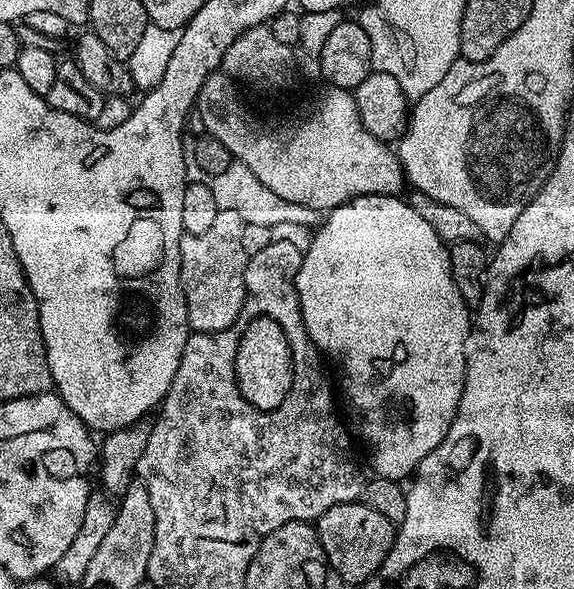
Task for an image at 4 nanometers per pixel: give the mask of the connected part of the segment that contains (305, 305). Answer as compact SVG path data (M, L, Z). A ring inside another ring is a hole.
M386 194L362 196L334 207L327 211L324 221L313 234L316 235L313 236L308 250L306 246L303 251L300 271L296 277L296 291L304 327L317 350L327 357L329 354L340 365L340 386L344 389L345 400L348 401L348 414L352 417L361 440L368 445L368 454L372 457L373 468L376 469L373 471L379 477L389 478L395 482L411 479L422 464L422 460L426 460L426 456L430 456L430 452L434 452L434 448L442 444L456 415L464 387L464 353L470 329L470 307L462 300L458 284L454 284L452 279L452 269L448 263L448 246L438 236L438 232L434 232L434 228L430 228L430 224L422 220L422 216L418 216L418 212L414 212L414 208L407 200Z

